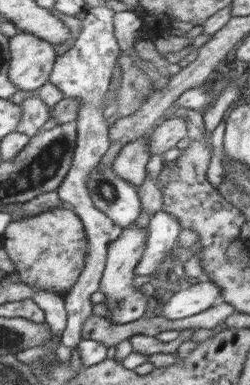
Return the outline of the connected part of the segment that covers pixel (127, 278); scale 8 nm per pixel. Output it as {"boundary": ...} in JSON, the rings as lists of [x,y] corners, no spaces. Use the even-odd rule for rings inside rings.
{"boundary":[[[135,222],[126,226],[122,234],[108,247],[105,267],[103,270],[102,279],[100,279],[99,291],[106,295],[104,304],[108,306],[105,318],[113,324],[129,324],[136,319],[141,319],[146,312],[146,308],[154,305],[153,300],[141,295],[134,288],[134,270],[138,261],[144,255],[146,249],[146,239],[148,239],[148,226],[138,227]]]}

